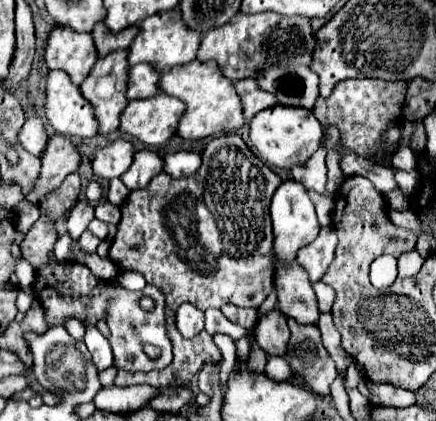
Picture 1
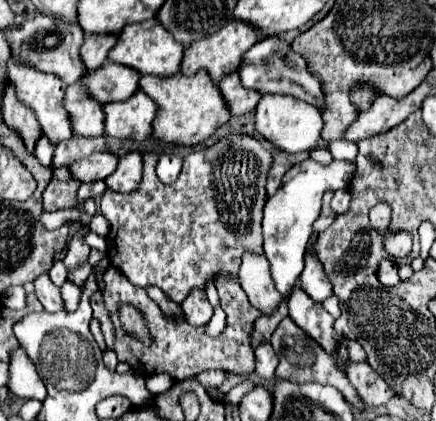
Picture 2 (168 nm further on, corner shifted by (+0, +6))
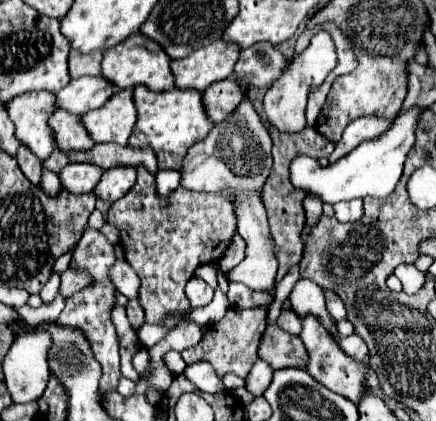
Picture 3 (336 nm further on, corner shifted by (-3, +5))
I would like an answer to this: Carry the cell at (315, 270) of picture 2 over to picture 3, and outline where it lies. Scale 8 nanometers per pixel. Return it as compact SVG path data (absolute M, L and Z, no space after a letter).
M326 291L326 307L328 307L328 313L330 313L336 321L346 319L346 307L344 307L344 303L336 297L336 293Z

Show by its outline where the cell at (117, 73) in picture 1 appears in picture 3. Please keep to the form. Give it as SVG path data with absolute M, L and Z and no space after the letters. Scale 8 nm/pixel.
M56 109L48 119L48 127L52 129L52 137L54 137L56 147L64 153L88 151L94 147L92 139L88 137L88 131L80 123L78 115L66 113L64 109Z

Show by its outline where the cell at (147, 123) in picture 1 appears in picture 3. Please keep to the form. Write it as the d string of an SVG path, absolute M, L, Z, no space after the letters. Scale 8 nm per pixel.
M132 89L116 91L106 105L88 111L80 117L94 143L118 143L126 145L136 123L136 107L132 101Z

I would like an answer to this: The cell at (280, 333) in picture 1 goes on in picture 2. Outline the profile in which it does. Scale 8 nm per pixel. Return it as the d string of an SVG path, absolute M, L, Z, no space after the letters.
M245 254L243 264L239 268L241 288L247 292L249 302L261 310L263 314L271 316L277 312L283 296L273 288L273 278L269 272L269 262L265 256Z

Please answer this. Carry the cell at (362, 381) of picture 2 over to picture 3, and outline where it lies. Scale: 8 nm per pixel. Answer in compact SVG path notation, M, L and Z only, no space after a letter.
M306 317L304 323L302 323L302 333L300 333L300 339L304 341L304 347L308 351L308 373L318 381L322 383L324 387L328 387L330 391L342 395L342 397L348 397L352 403L358 403L360 397L362 397L362 391L364 391L364 385L366 385L366 367L358 361L354 361L350 355L346 355L338 341L332 339L324 327L316 321L316 317Z

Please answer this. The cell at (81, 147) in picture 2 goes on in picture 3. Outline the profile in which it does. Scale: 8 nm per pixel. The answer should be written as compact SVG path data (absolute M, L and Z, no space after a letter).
M102 143L94 145L90 151L84 153L68 153L70 161L76 163L92 163L100 169L112 169L112 167L146 167L152 175L158 171L156 155L152 149L132 149L128 145L112 145Z

